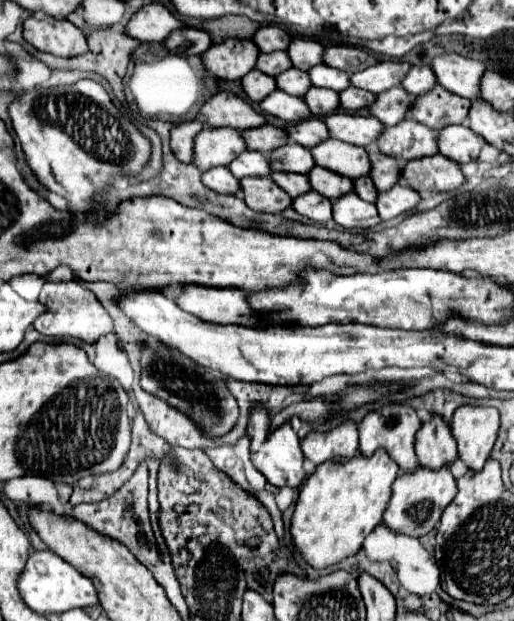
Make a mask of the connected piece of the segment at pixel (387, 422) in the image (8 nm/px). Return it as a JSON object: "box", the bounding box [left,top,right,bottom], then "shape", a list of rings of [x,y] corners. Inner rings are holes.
{"box":[359,403,421,471],"shape":[[[387,403],[367,413],[365,419],[359,423],[359,451],[363,455],[371,455],[375,449],[383,447],[397,461],[401,471],[411,471],[411,467],[419,465],[415,451],[413,451],[413,439],[415,439],[415,431],[419,425],[421,425],[421,419],[417,417],[413,407],[405,403]]]}

